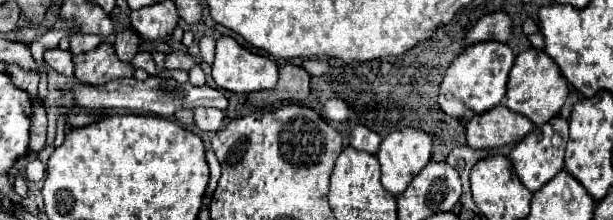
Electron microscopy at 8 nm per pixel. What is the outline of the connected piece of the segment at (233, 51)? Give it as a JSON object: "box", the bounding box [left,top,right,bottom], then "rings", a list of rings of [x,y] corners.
{"box":[212,36,278,92],"rings":[[[222,36],[216,42],[216,58],[212,64],[212,78],[222,90],[230,92],[256,92],[256,90],[270,90],[278,82],[278,64],[266,56],[254,54],[240,46],[232,36]]]}

